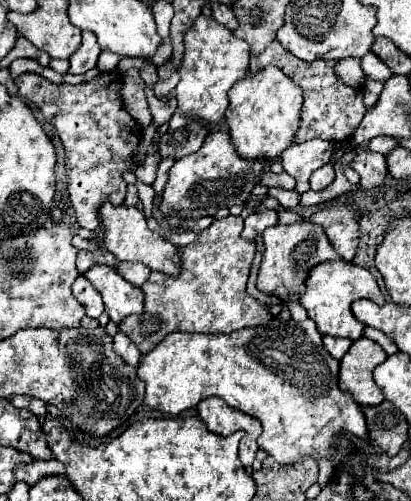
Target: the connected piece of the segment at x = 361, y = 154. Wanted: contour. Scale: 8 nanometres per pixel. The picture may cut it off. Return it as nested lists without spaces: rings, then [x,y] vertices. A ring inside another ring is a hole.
[[[369,148],[359,150],[349,166],[361,176],[361,186],[365,190],[371,190],[377,184],[383,184],[383,180],[387,176],[385,156],[379,152],[371,152]]]

